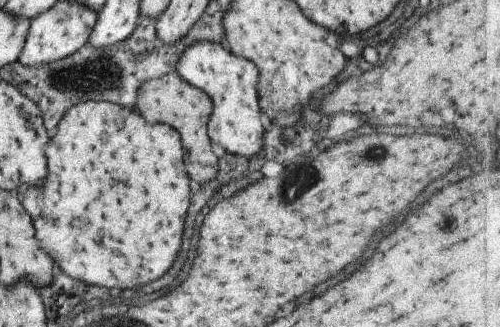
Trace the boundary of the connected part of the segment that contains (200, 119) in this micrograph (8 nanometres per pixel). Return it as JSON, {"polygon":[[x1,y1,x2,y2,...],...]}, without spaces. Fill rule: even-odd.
{"polygon":[[172,71,142,83,135,99,134,107,138,113,142,111,142,119,146,119,146,123,168,123,168,125,172,123,172,127,178,131,188,175,198,183,210,181,218,169,218,159,210,151,210,141,206,135,207,121,212,107,210,98,201,89,186,83,175,71]]}

